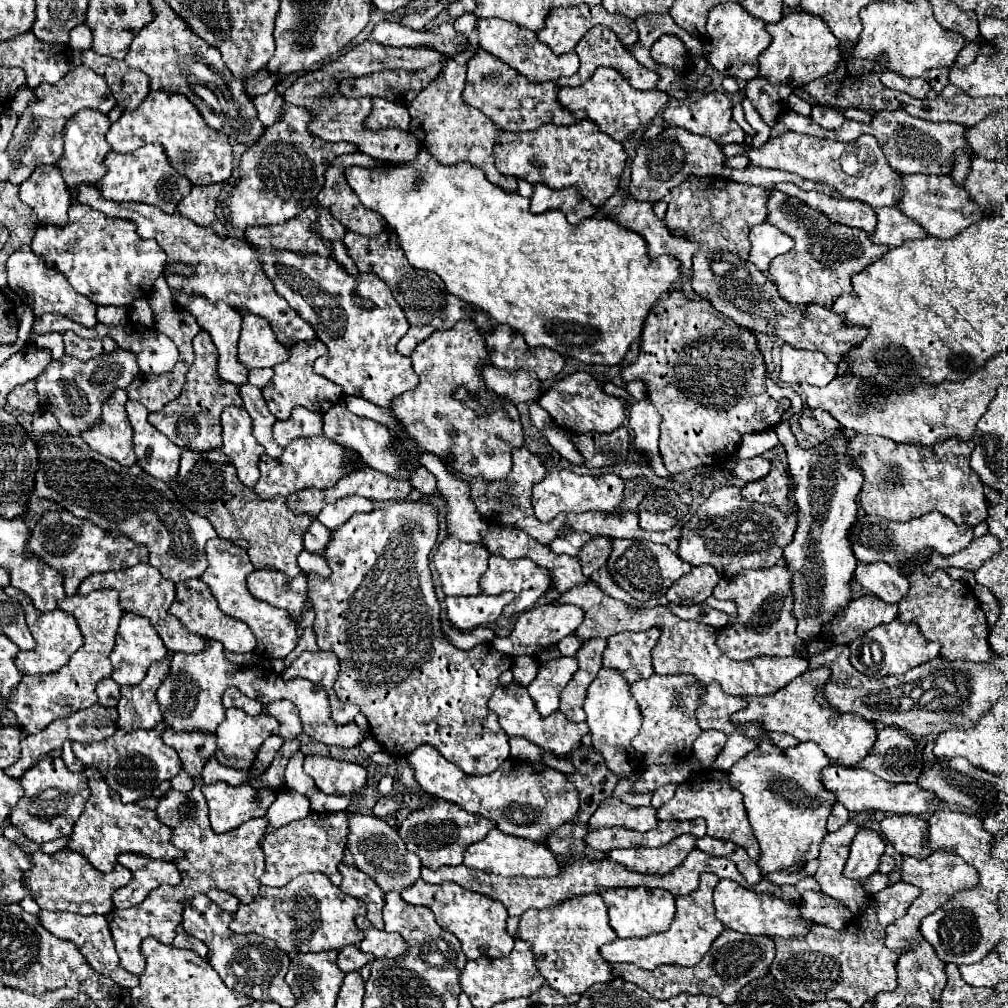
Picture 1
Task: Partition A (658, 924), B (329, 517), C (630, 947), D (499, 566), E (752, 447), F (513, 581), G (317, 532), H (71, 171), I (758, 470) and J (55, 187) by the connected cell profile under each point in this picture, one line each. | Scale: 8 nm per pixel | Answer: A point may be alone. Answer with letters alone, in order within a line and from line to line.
A
B
C
D F
E
G
H
I
J

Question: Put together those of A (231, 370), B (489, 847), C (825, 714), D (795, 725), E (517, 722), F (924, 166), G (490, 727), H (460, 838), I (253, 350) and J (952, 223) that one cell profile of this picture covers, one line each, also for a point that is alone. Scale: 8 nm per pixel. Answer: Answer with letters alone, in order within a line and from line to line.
A
B
C D
E
F
G
H
I
J

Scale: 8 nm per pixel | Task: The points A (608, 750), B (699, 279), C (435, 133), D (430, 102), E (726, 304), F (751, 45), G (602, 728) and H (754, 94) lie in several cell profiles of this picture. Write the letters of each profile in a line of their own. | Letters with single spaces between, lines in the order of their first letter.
A G
B E
C D
F
H

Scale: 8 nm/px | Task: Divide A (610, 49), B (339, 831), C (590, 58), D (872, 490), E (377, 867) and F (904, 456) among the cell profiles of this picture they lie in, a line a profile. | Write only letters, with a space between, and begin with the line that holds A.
A C
B
D F
E

